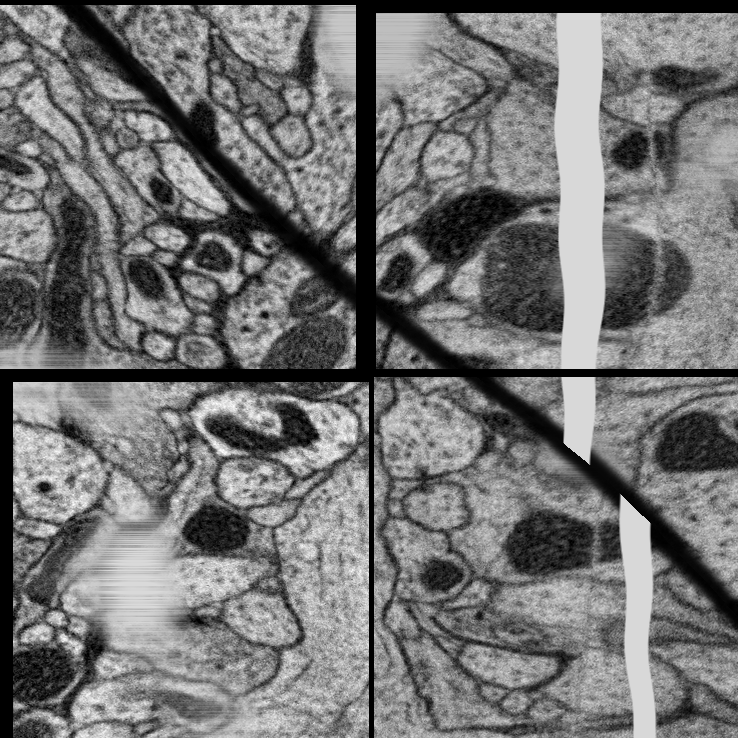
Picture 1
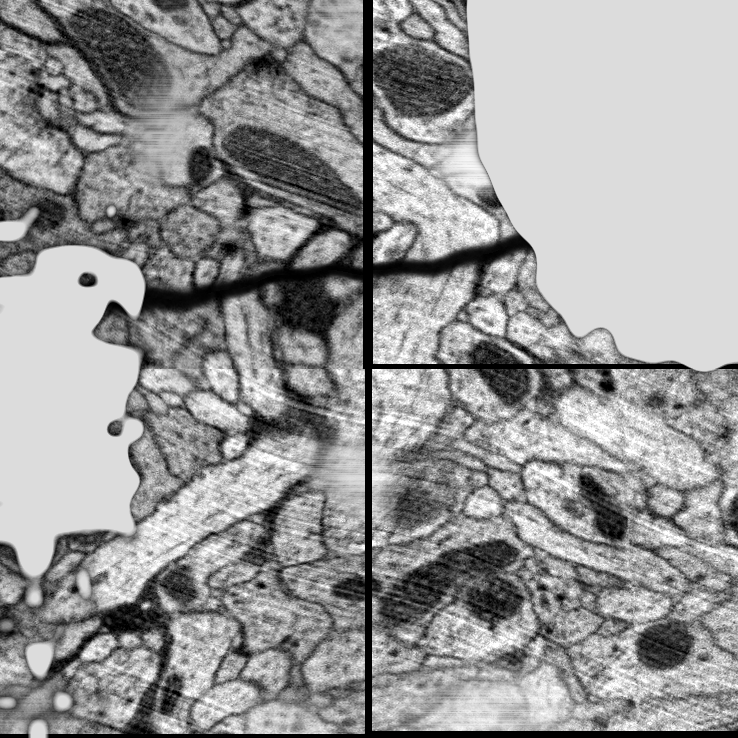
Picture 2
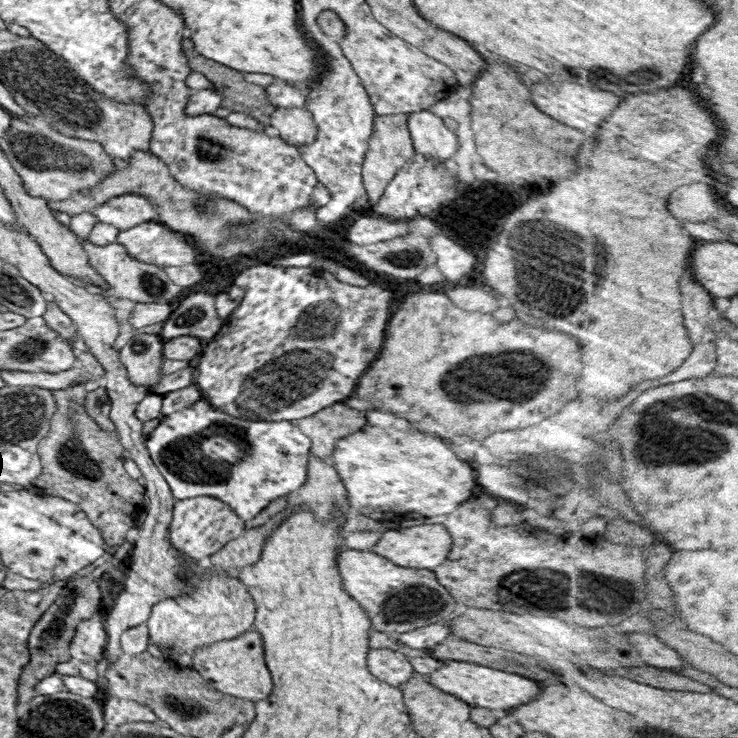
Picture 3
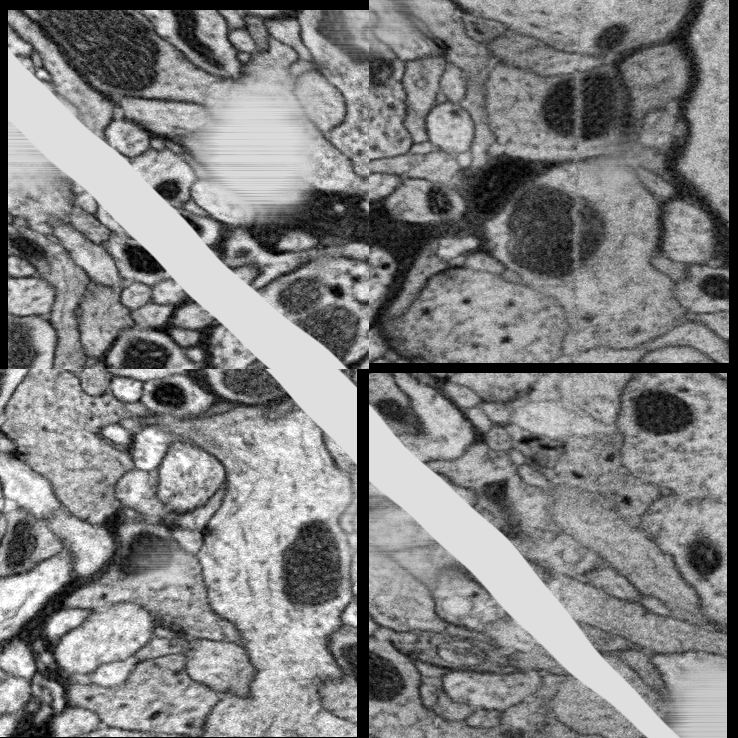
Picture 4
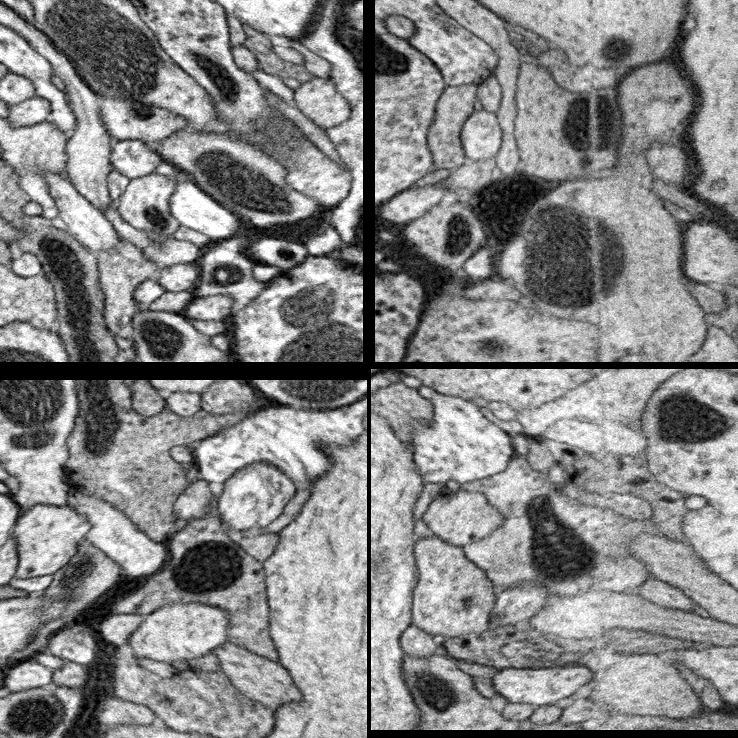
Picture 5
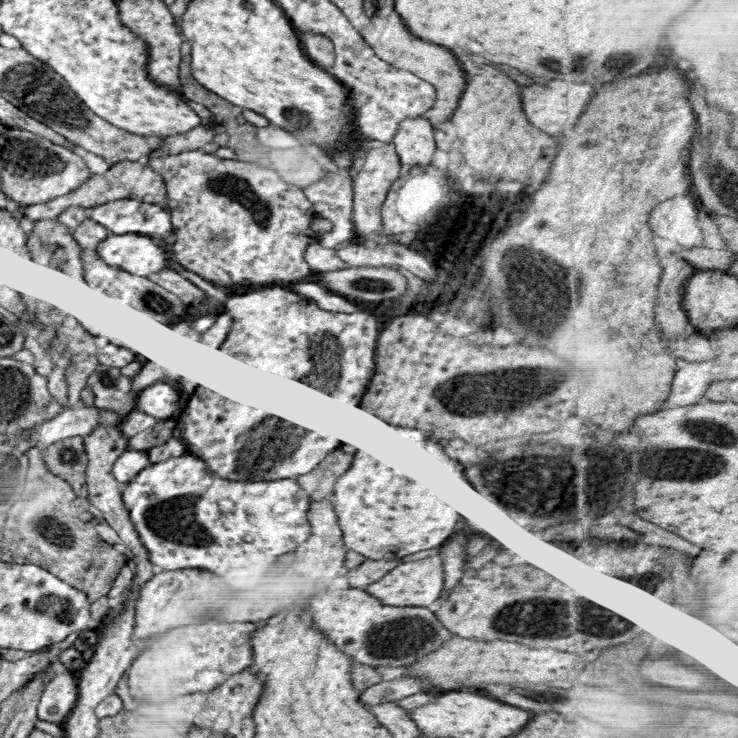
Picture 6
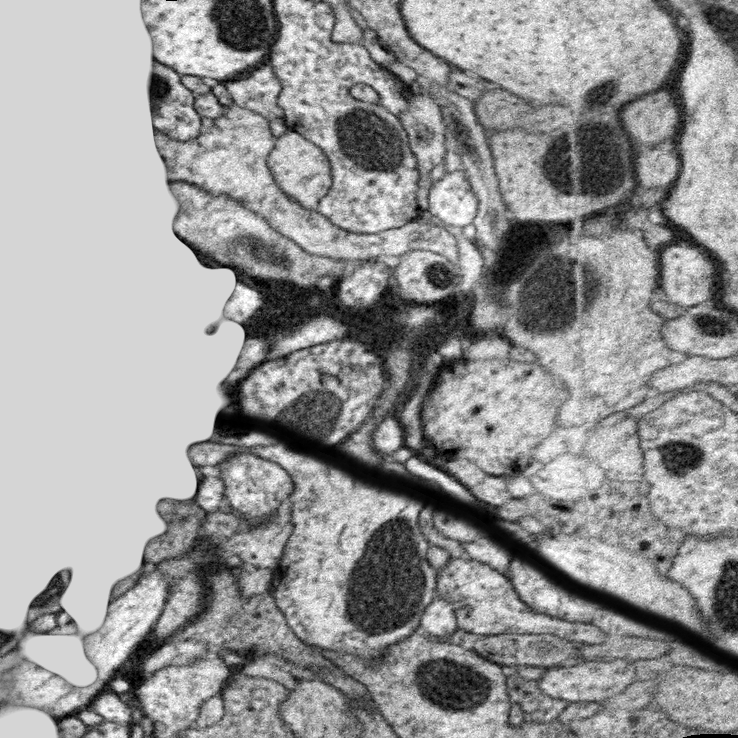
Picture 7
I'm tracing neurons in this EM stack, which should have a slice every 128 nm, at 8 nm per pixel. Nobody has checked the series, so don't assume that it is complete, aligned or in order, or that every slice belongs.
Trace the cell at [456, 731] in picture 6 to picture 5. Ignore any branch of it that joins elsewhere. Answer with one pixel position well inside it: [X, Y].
[541, 688]

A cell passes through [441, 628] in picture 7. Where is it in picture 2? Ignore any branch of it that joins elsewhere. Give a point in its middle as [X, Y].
[486, 502]

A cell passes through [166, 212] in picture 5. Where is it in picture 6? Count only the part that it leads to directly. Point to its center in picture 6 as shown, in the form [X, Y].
[138, 297]

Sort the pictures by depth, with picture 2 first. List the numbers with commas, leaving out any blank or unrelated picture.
2, 7, 4, 5, 1, 3, 6

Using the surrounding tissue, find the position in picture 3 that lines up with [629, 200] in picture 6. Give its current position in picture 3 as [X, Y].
[648, 188]

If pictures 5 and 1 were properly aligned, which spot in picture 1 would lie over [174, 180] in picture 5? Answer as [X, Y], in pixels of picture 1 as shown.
[179, 151]

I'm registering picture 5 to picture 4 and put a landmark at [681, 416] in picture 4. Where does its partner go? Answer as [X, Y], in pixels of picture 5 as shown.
[709, 424]

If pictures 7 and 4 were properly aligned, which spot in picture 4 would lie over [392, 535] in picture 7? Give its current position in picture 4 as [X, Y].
[317, 527]

